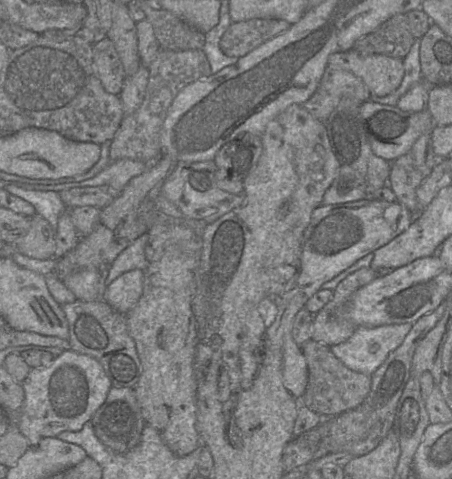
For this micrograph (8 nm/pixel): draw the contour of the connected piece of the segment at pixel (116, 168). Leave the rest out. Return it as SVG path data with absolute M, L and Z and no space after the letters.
M119 159L109 164L97 175L83 182L67 183L72 188L108 186L115 194L120 194L127 183L145 172L149 165L131 159Z

